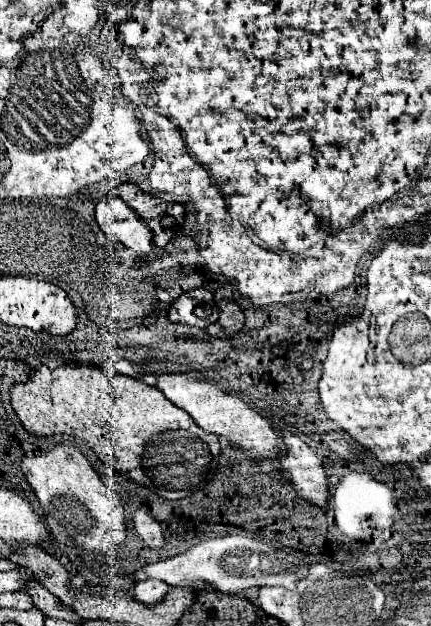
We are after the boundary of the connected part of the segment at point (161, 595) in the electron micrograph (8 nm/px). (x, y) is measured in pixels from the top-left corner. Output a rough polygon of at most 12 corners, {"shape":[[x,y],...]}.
{"shape":[[163,581],[135,583],[135,599],[145,605],[161,603],[167,595]]}

